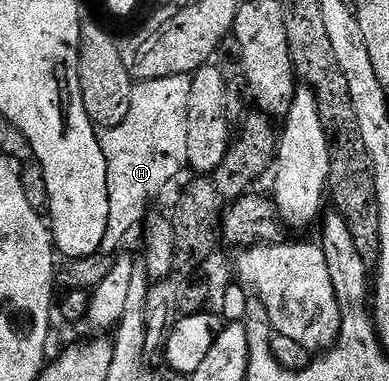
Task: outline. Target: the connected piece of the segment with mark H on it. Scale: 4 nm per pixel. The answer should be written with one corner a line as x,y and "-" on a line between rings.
173,75
172,77
160,77
159,79
143,79
135,82
132,87
132,105
128,109
128,117
124,117
124,121
115,127
105,128
99,134
98,140
102,146
102,152
106,158
108,165
108,201
110,208
108,209
108,229
104,229
104,241
102,242
101,254
117,256
123,250
122,242
133,233
134,230
143,226
144,220
151,210
150,199
154,199
178,174
181,173
182,167
188,164
188,95
191,92
190,75

